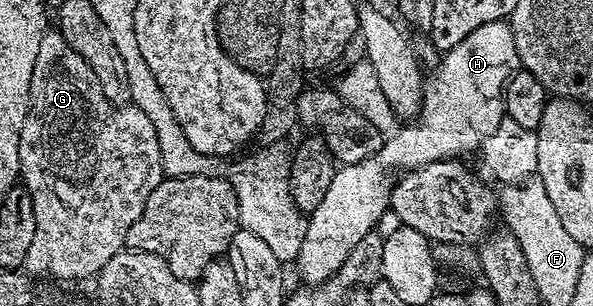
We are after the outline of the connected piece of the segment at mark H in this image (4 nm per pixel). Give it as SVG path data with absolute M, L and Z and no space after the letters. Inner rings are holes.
M507 22L487 23L478 25L470 37L458 41L454 49L443 52L442 58L436 63L433 75L427 76L424 85L424 103L420 106L420 114L407 125L399 126L391 132L380 147L378 153L372 154L364 161L343 164L336 169L328 191L322 202L307 218L307 229L303 235L299 255L294 260L300 269L300 275L311 285L319 285L330 278L346 261L350 250L366 237L368 232L375 230L380 219L391 206L393 178L388 173L403 173L437 163L443 159L464 157L467 151L483 148L486 137L498 129L498 125L506 117L504 114L504 86L508 78L521 66L520 58L514 45L511 26Z

